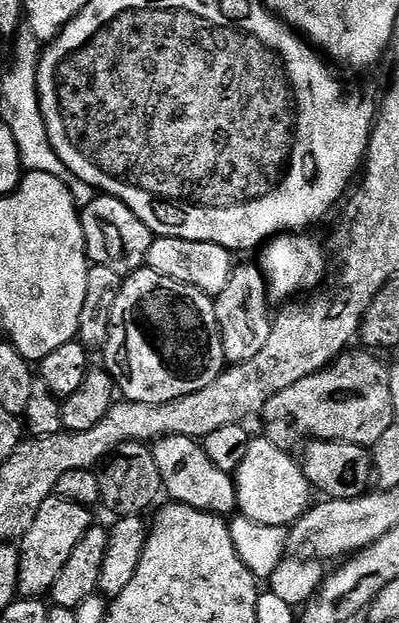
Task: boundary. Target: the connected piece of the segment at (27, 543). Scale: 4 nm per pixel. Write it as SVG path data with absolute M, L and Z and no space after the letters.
M58 497L47 498L38 508L38 516L34 516L34 524L19 539L20 567L18 568L18 594L21 599L43 599L58 580L66 560L70 560L70 552L86 536L86 532L94 524L93 511L82 504L70 504L70 500Z

